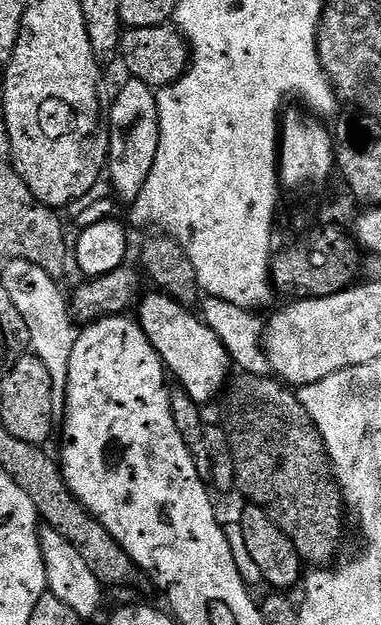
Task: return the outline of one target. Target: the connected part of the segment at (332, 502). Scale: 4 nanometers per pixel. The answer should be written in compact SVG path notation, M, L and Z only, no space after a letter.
M242 373L229 382L225 399L224 437L234 460L237 492L239 494L242 492L249 504L259 505L274 520L280 531L284 531L284 535L288 535L288 539L294 542L303 562L314 567L329 566L333 562L330 560L338 553L338 540L342 537L344 498L338 482L334 479L330 456L326 454L326 446L322 443L320 431L300 403L297 392L273 376L261 377L255 373Z

